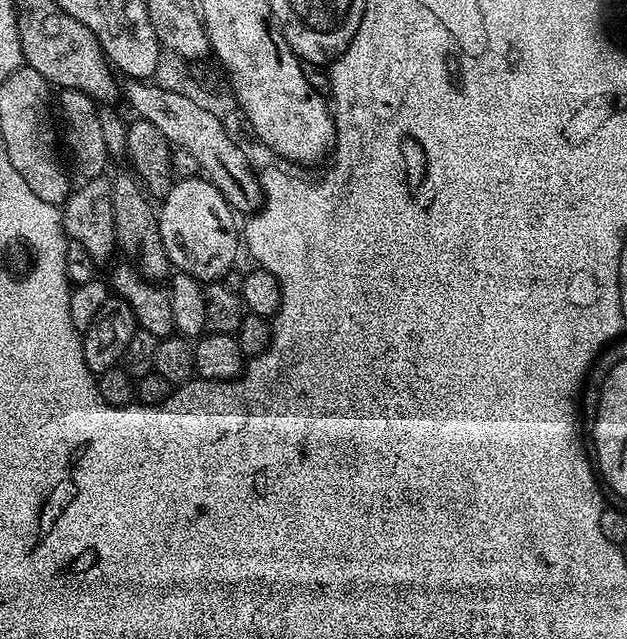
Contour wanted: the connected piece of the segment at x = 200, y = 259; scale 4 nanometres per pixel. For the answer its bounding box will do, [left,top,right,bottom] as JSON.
[158,177,238,281]

